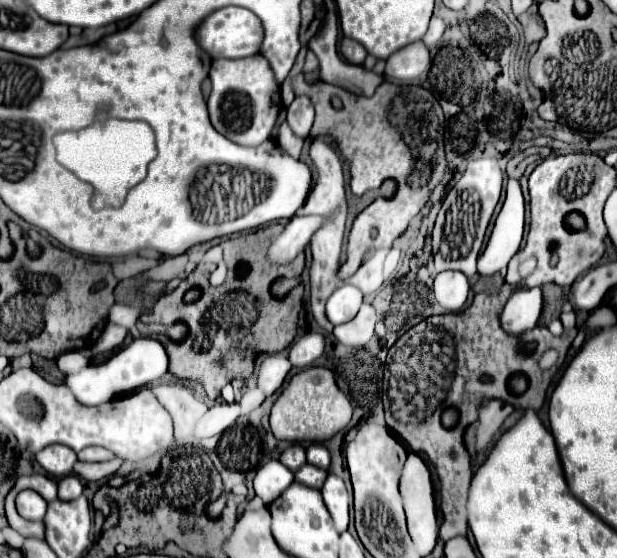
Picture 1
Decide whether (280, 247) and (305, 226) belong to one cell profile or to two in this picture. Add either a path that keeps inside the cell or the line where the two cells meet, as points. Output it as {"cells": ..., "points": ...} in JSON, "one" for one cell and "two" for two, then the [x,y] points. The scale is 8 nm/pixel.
{"cells":"one","points":[[293,234]]}

